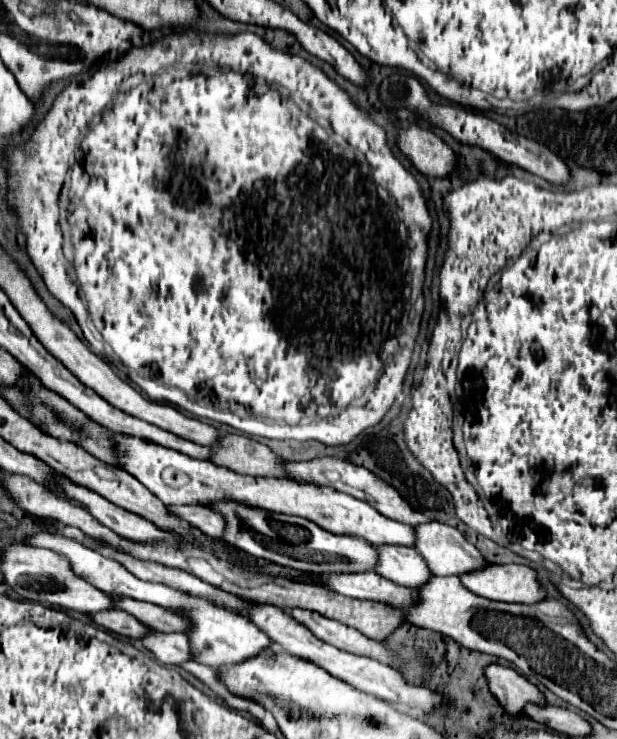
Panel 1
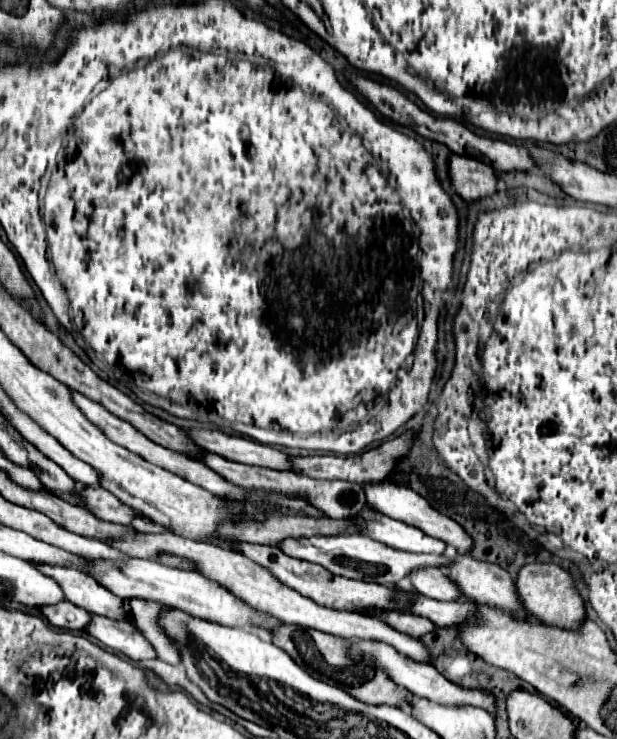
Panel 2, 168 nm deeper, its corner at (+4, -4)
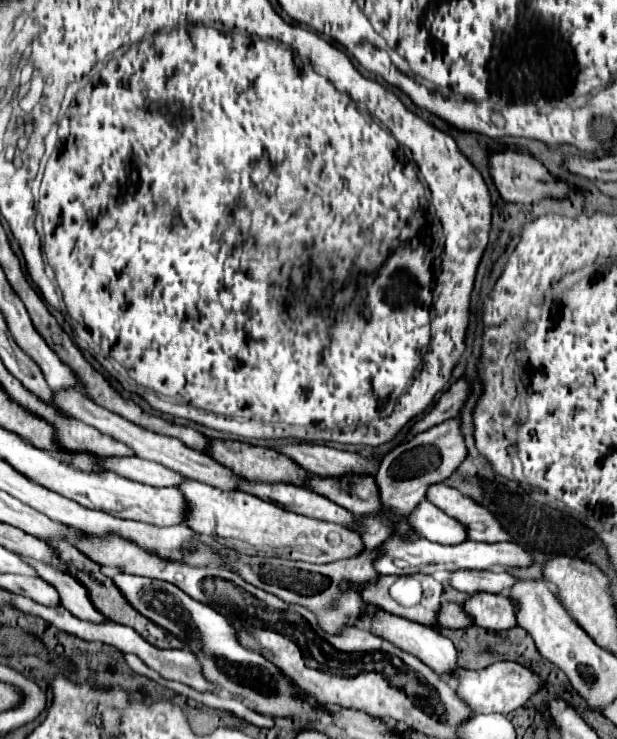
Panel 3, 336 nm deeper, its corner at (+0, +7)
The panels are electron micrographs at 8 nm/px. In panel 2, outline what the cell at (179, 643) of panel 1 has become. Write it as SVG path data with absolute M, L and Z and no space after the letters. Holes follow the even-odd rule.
M96 615L96 623L92 623L92 631L88 631L88 635L114 651L128 655L136 663L158 657L152 643L132 623L112 623L112 619Z

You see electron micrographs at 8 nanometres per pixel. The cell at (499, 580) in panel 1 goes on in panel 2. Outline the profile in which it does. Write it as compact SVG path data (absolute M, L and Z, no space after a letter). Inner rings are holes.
M554 563L524 565L514 579L514 587L524 611L542 623L556 623L556 627L568 627L568 623L576 623L576 619L586 617L584 603L578 591L572 587L570 573Z

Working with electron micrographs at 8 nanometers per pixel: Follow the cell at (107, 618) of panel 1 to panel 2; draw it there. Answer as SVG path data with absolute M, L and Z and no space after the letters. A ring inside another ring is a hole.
M60 603L60 607L40 607L40 611L46 615L50 625L60 627L60 629L70 629L70 631L80 631L86 629L92 621L90 613L76 607L74 603Z

